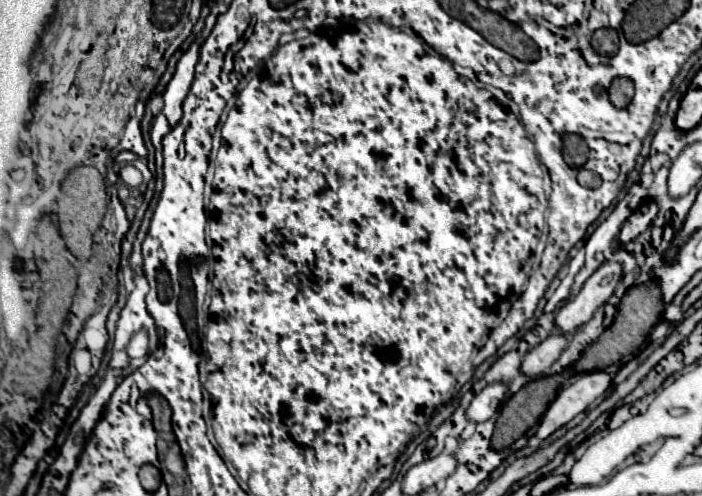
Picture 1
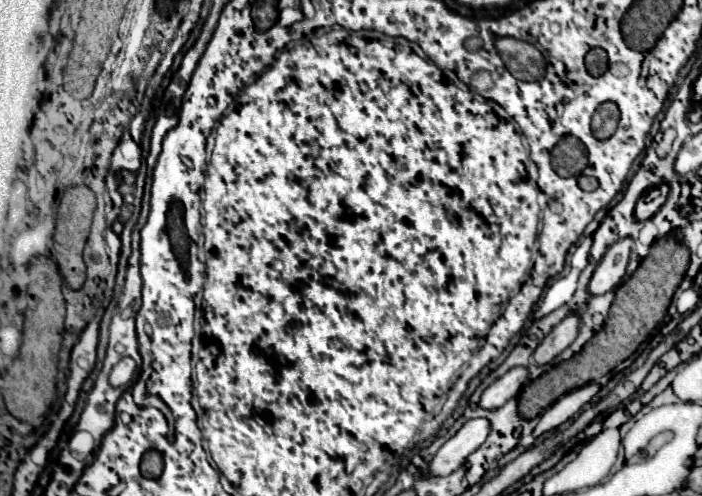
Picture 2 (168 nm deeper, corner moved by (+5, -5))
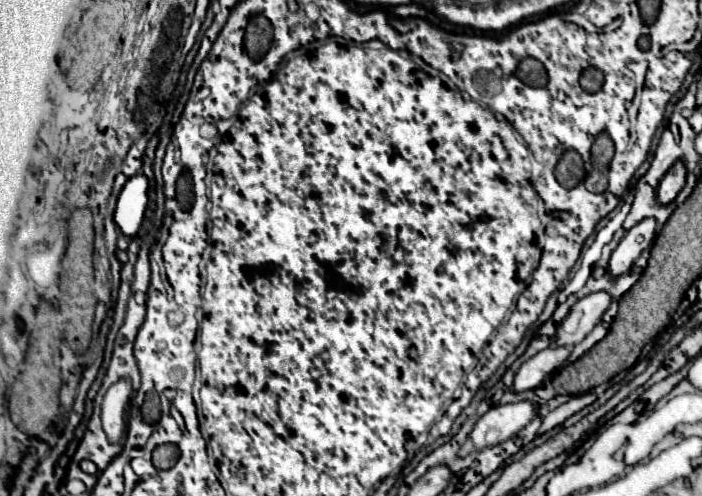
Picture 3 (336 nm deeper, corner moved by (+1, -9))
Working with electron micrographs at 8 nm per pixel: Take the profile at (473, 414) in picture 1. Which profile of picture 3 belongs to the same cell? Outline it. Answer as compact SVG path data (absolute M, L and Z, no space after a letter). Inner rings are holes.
M556 347L556 349L544 349L538 355L530 357L518 369L518 373L514 377L512 391L520 393L520 391L536 389L544 379L548 379L556 369L560 369L566 363L566 357L568 355L570 355L568 349Z

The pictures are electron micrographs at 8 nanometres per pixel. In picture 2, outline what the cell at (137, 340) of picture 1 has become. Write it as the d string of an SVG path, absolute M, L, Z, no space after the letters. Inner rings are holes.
M126 357L126 359L122 359L120 363L114 365L114 369L110 373L110 385L122 387L122 385L130 383L134 379L134 373L136 373L136 363L130 357Z

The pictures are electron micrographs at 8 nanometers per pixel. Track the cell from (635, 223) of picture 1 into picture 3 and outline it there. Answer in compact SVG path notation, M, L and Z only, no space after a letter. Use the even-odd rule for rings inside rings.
M676 163L676 165L666 173L666 177L664 177L662 183L660 183L658 203L660 203L660 205L668 205L668 203L680 193L680 189L684 187L684 181L686 181L684 165L682 165L682 163Z

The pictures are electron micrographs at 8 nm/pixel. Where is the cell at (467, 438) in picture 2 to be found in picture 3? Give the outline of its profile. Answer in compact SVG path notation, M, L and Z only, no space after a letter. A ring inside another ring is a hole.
M530 401L492 407L476 421L468 439L472 441L476 451L482 451L484 447L494 447L516 435L522 427L526 427L526 423L530 423L532 417L534 405Z

